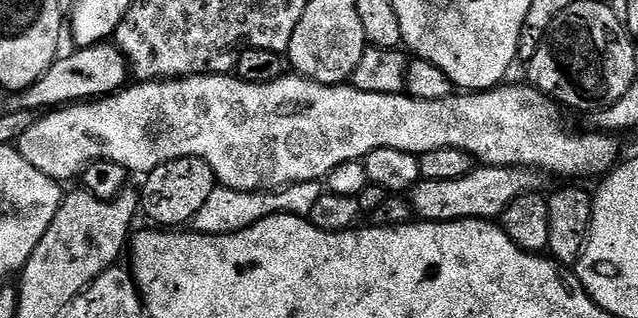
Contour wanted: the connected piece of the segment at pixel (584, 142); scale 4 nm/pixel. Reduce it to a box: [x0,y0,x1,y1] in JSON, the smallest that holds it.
[17,73,620,193]

